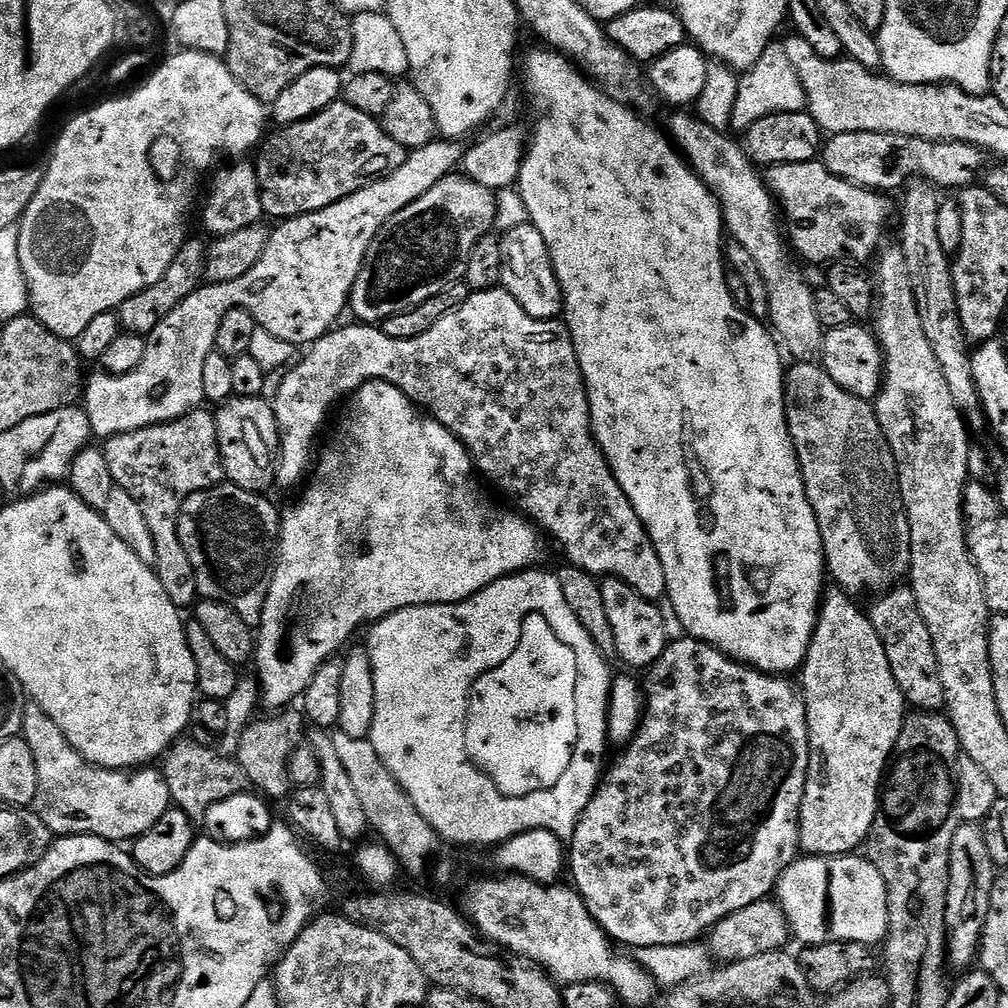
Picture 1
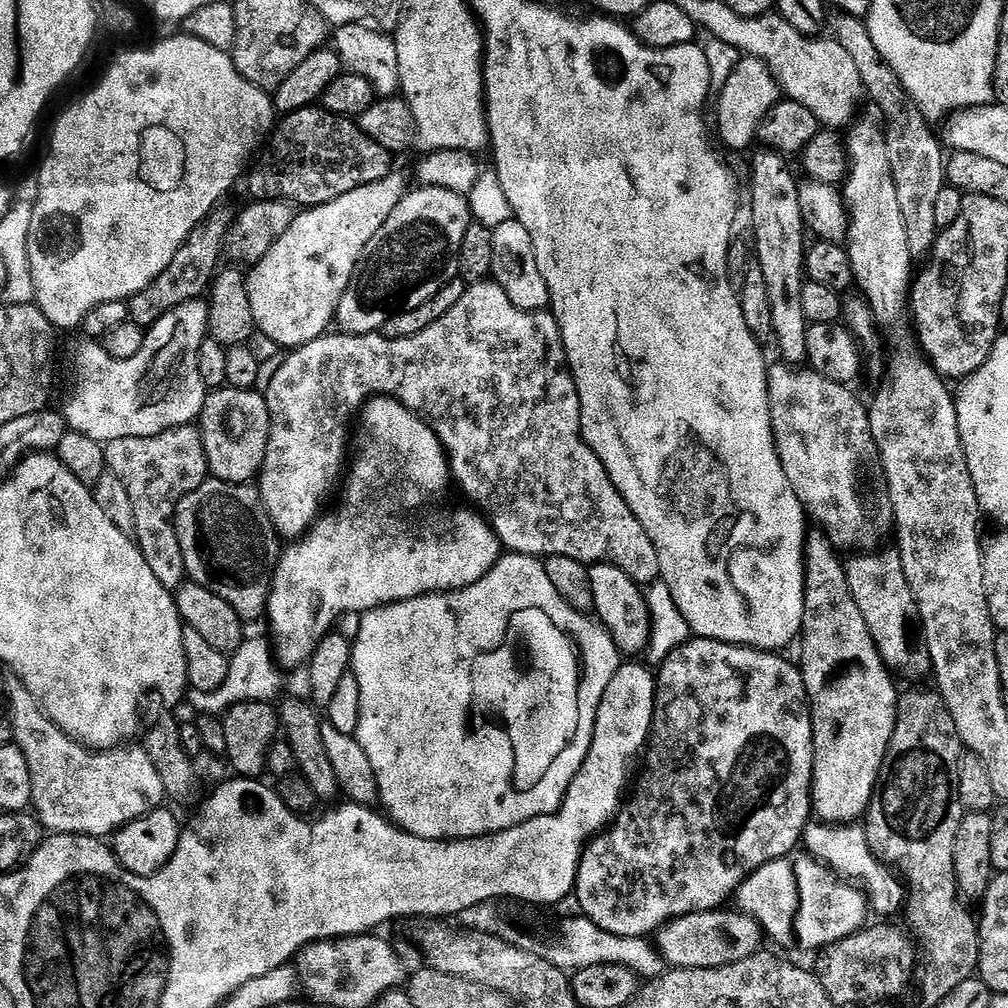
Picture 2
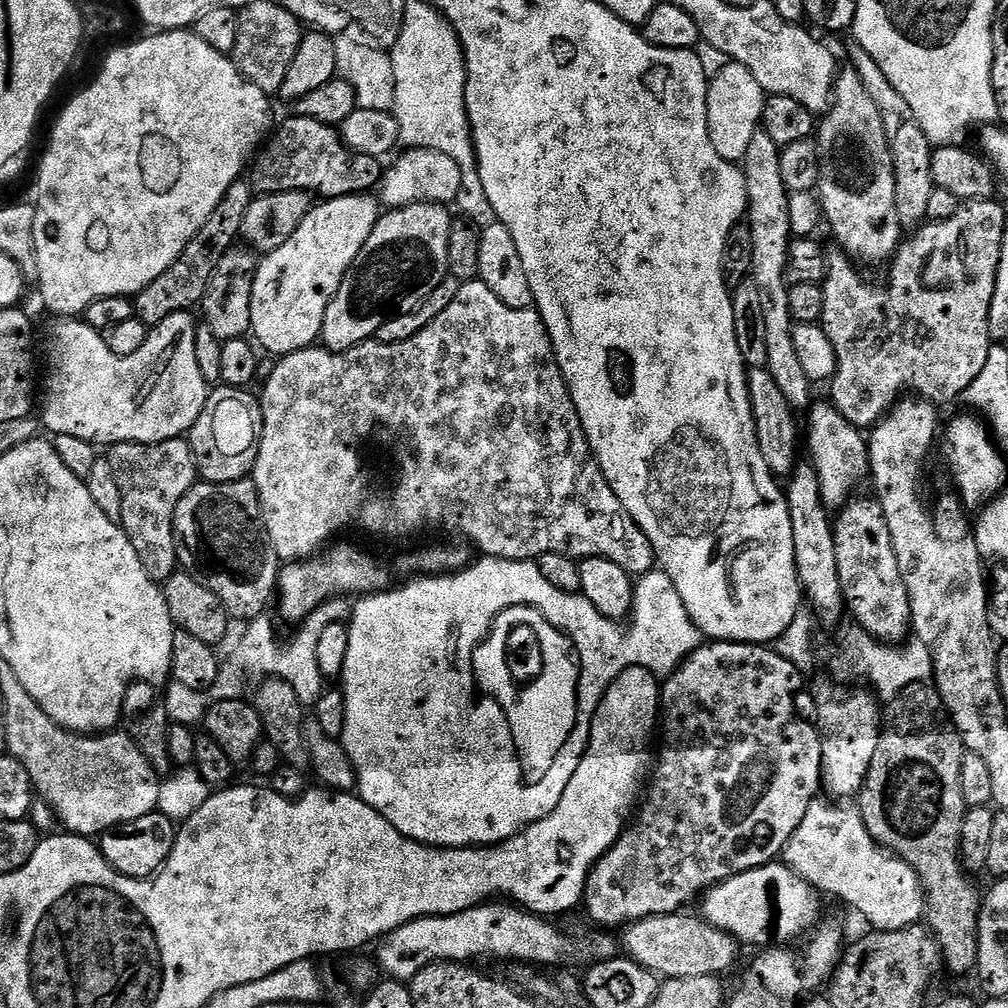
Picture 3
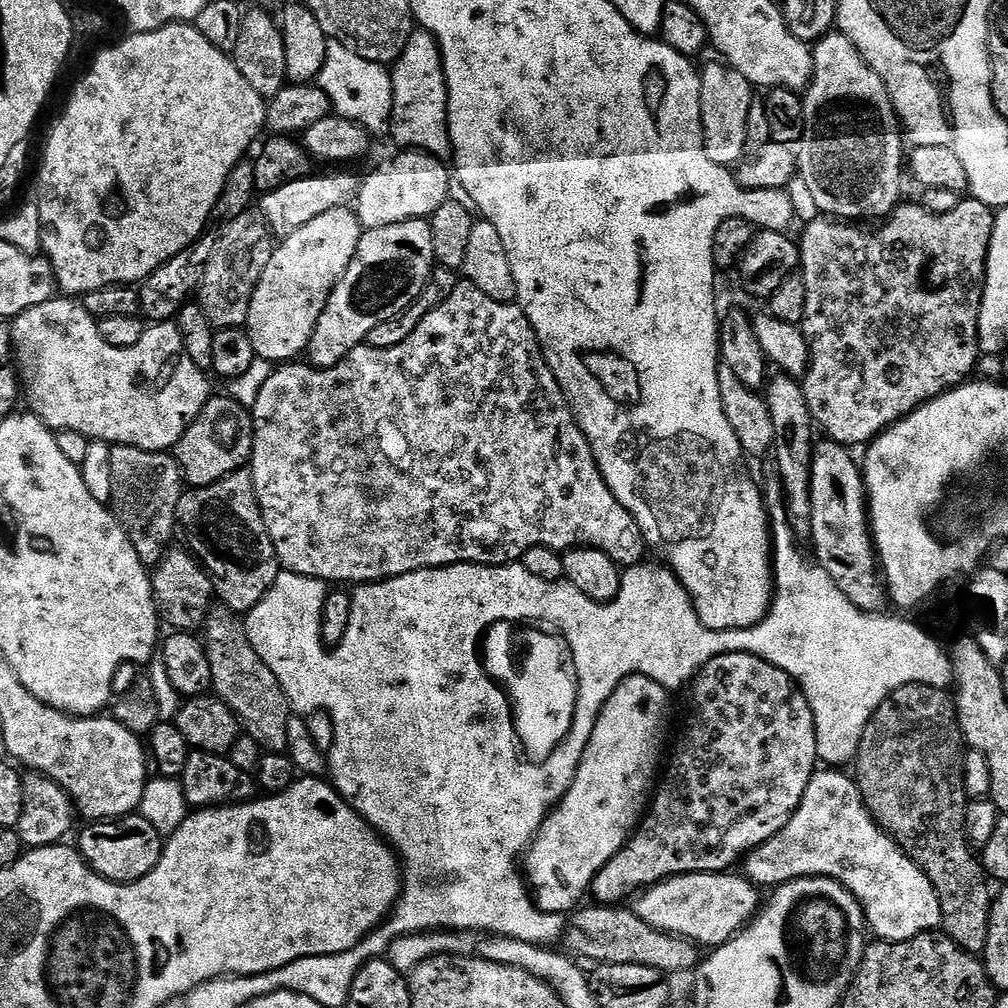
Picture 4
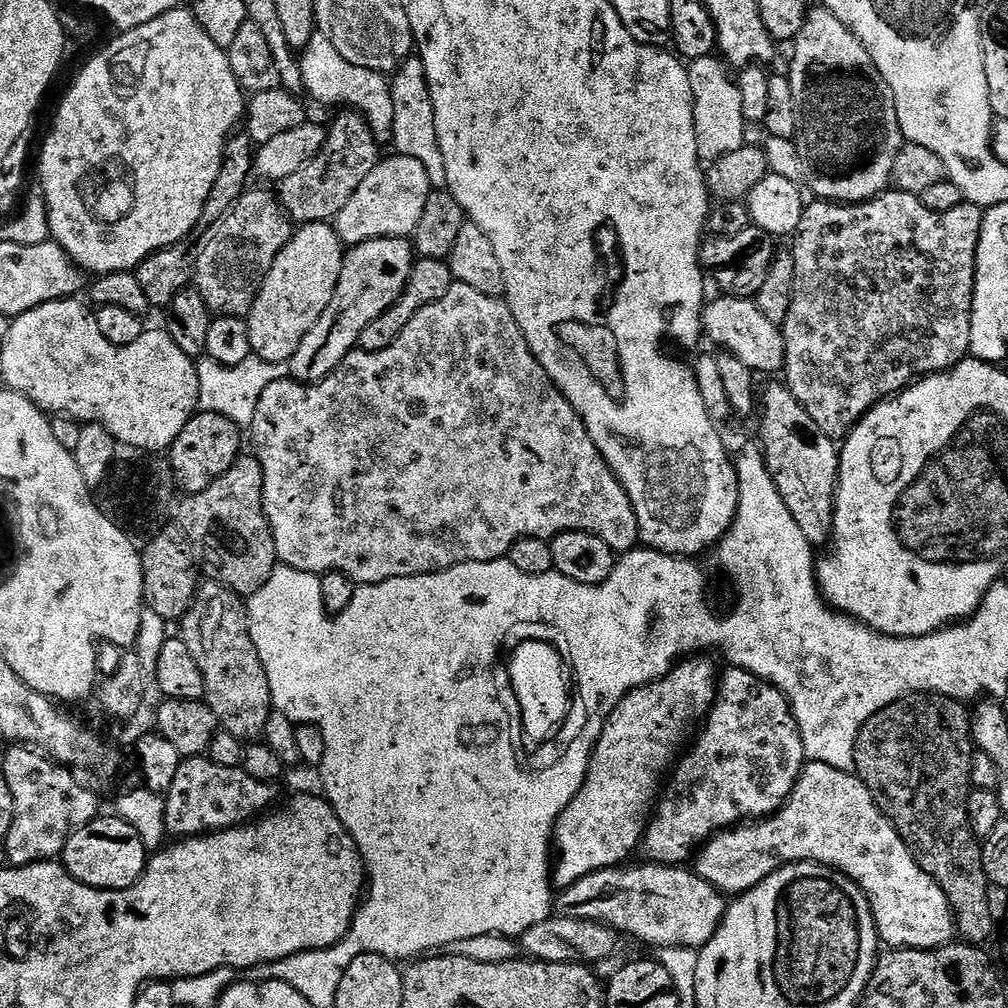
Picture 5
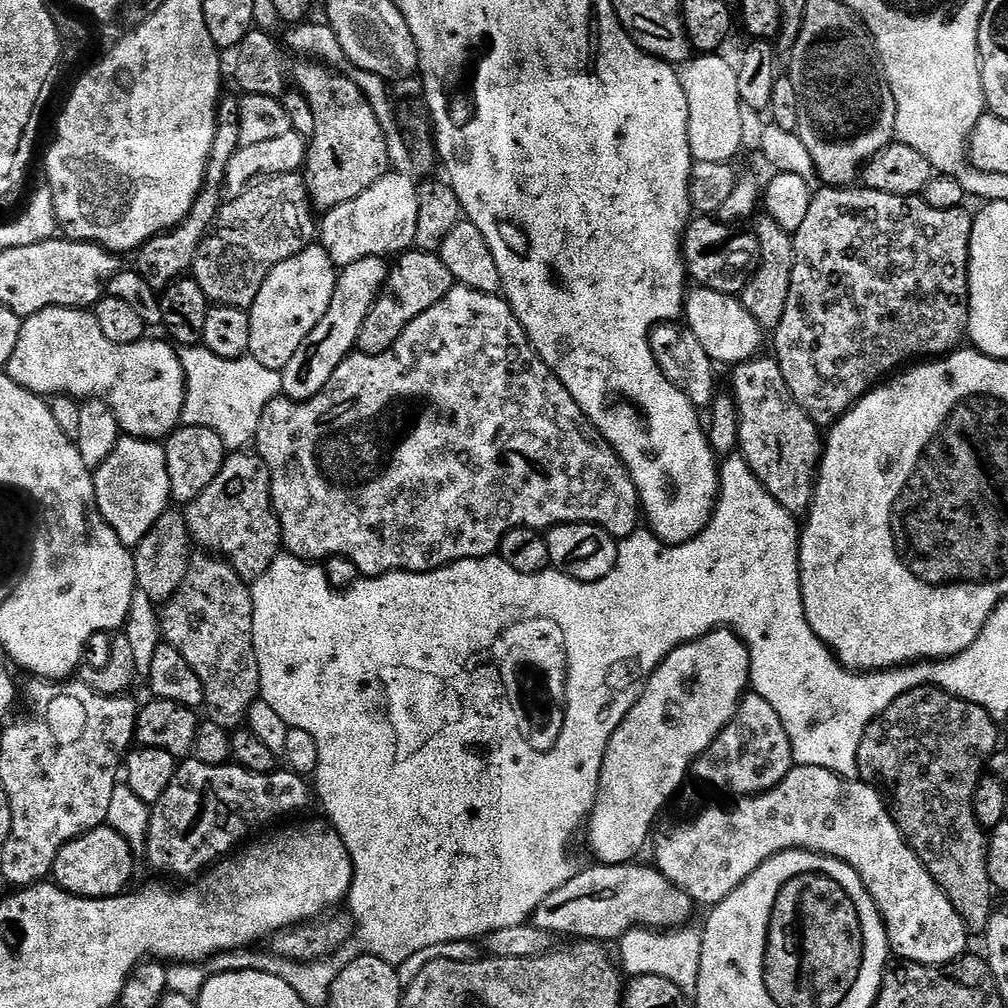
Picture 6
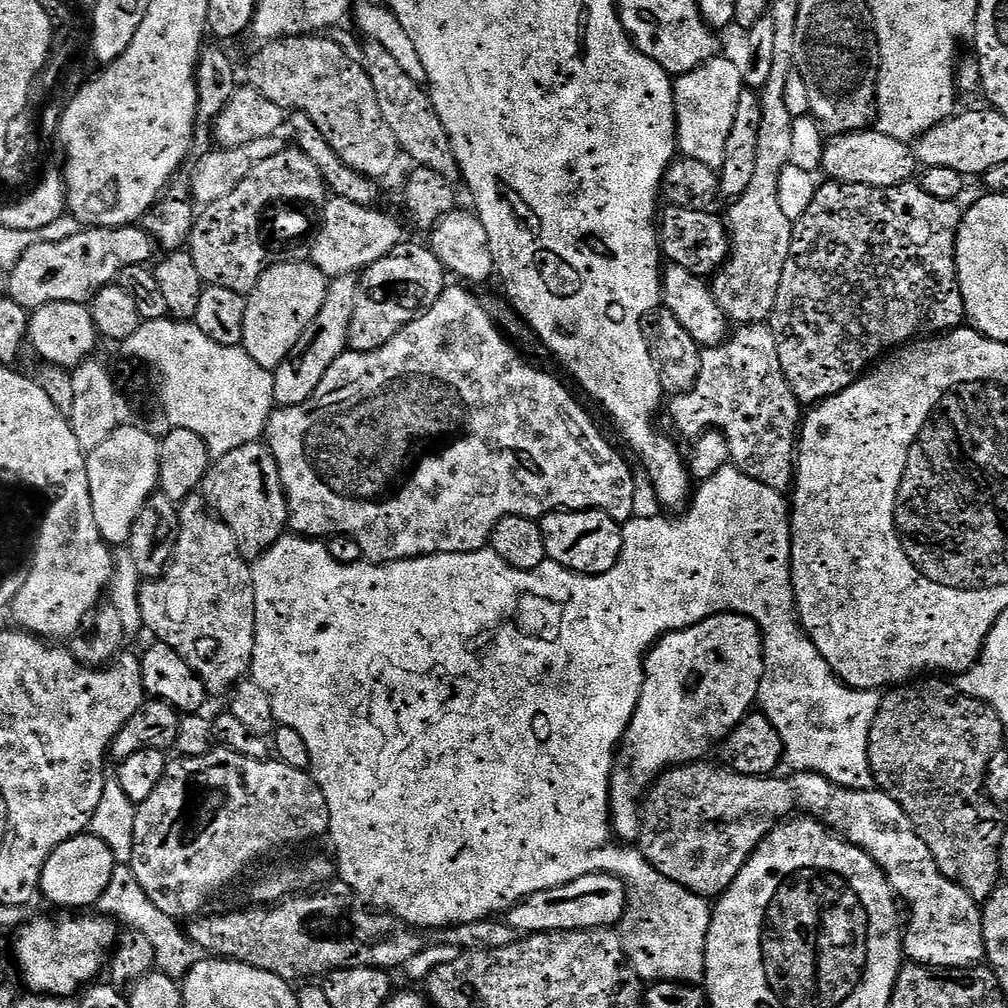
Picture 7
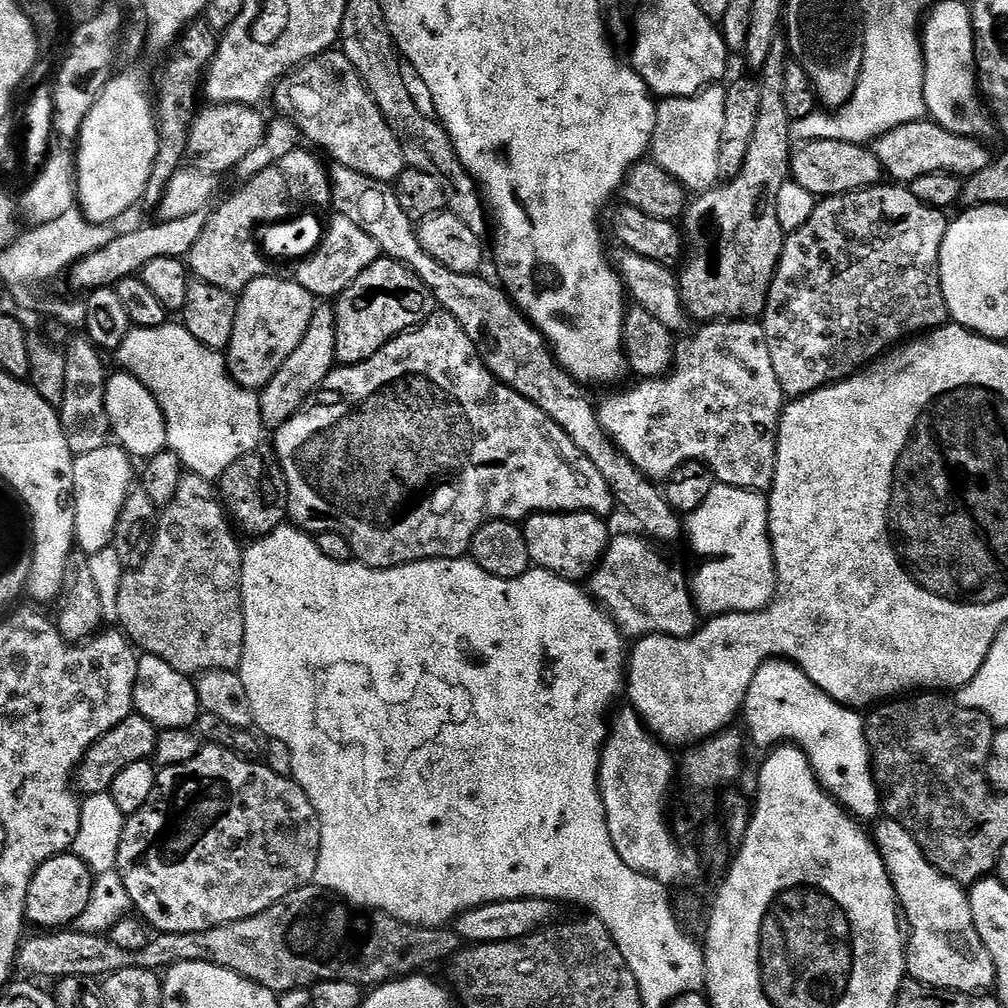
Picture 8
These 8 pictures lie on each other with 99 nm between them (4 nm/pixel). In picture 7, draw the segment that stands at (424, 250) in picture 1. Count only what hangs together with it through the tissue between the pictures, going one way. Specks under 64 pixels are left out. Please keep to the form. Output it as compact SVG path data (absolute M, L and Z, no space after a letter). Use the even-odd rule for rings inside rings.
M341 274L329 283L322 310L318 310L314 322L306 326L294 350L290 350L290 354L274 370L274 400L277 405L297 408L309 400L314 390L318 390L326 370L330 370L332 363L348 348L348 331L350 318L354 314L357 283L357 277L352 274Z

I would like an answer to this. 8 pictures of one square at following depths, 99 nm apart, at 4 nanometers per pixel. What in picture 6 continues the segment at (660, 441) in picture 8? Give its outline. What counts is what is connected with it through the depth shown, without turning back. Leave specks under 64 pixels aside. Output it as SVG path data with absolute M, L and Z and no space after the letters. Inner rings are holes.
M764 354L757 355L755 358L746 360L743 363L735 365L731 369L732 372L732 391L731 395L735 399L736 403L736 414L739 420L739 445L738 452L739 455L743 456L744 461L748 464L748 469L753 472L753 474L758 478L758 482L762 482L764 489L774 497L782 507L788 512L793 514L800 514L807 509L811 499L812 499L812 489L814 487L814 469L817 467L820 453L822 451L822 432L818 427L815 420L812 419L809 413L803 412L799 406L796 405L796 401L793 400L791 394L788 392L788 387L786 382L782 378L782 370L777 366L775 359L769 358L768 360L764 357Z

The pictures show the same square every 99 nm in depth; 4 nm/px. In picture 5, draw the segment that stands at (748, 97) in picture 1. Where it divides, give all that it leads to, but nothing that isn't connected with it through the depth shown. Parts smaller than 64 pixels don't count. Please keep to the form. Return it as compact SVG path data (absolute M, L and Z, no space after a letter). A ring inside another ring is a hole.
M715 55L698 58L687 65L687 70L694 98L694 134L701 161L711 162L745 147L742 94L733 74L727 72L725 61Z

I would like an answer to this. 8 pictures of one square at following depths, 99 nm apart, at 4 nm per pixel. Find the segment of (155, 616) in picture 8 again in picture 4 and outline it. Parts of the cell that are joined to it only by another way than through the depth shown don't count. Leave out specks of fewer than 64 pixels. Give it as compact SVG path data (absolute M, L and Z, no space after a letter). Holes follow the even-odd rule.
M227 610L213 611L202 629L202 639L206 654L210 658L214 695L230 706L243 731L253 736L261 749L287 753L290 719L288 699L278 678L274 678L274 670L270 670L270 666L266 666L262 658L258 658L254 646L250 646L243 619Z

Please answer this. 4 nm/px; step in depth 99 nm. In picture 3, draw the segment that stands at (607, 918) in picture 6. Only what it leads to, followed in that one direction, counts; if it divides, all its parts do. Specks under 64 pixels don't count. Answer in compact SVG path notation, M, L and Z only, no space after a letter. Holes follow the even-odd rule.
M783 862L763 864L760 868L746 870L742 874L732 876L728 880L715 884L702 897L704 904L703 919L714 925L718 930L730 934L741 945L764 944L760 946L788 946L795 936L803 937L805 933L816 927L820 916L821 893L811 888L798 874L794 874Z

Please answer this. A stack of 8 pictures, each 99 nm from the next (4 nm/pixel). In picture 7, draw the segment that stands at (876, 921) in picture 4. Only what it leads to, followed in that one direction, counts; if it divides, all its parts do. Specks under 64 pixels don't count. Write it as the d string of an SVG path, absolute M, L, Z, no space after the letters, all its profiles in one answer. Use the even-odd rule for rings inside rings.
M708 763L681 764L678 768L668 769L656 779L642 801L638 849L659 874L681 884L694 895L718 898L731 886L734 878L738 878L753 850L776 829L777 824L803 814L819 821L835 835L872 857L887 877L893 893L903 903L905 900L912 904L912 921L906 924L902 936L902 950L911 963L936 970L964 970L966 966L983 961L982 912L977 901L971 900L958 886L950 887L949 881L939 875L935 867L922 868L919 858L908 848L903 830L887 824L880 813L886 805L883 797L876 797L872 795L875 793L865 789L840 788L816 772L798 772L788 774L785 780L776 780L762 776L740 776L727 766Z

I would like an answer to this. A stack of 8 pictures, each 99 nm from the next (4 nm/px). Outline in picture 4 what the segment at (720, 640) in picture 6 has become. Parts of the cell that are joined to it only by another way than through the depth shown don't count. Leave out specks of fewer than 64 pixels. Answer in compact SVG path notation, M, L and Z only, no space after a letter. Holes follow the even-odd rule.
M641 674L626 677L606 698L574 782L548 813L522 860L530 895L543 912L571 913L581 903L579 900L589 895L592 880L606 862L640 827L662 768L660 755L668 736L668 696L669 689Z

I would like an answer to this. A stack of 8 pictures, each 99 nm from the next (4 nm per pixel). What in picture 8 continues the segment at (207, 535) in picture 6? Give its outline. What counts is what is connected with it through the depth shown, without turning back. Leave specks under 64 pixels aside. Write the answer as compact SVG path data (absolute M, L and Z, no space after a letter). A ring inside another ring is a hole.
M249 454L234 462L218 481L218 496L231 519L238 525L241 533L249 532L249 537L267 536L275 528L281 527L286 520L286 496L282 491L277 473L268 469L266 461L260 454ZM276 475L276 476L275 476ZM277 480L277 481L276 481ZM237 520L237 521L236 521Z

